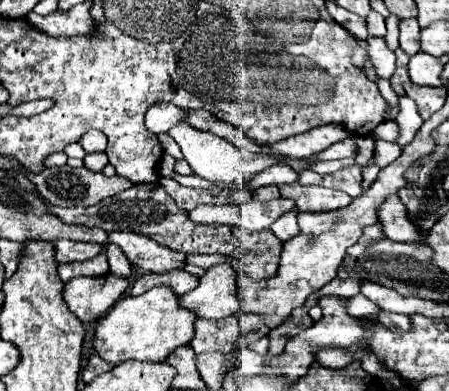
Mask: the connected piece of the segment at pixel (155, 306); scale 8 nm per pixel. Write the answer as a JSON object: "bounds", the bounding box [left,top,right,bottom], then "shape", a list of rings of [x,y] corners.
{"bounds":[94,287,196,365],"shape":[[[154,287],[140,297],[122,297],[118,305],[98,321],[94,347],[102,359],[114,365],[128,359],[164,363],[172,351],[192,341],[196,319],[194,311],[180,305],[178,295],[170,291],[170,287]]]}

